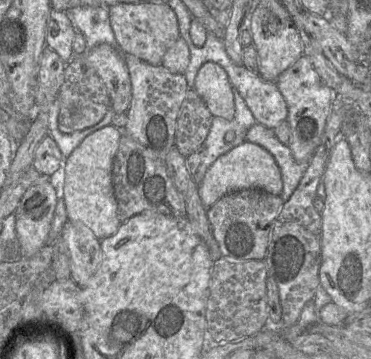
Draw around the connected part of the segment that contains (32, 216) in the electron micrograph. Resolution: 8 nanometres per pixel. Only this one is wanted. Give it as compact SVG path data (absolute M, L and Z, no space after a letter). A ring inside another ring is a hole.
M41 176L24 193L16 211L16 236L19 255L23 258L35 255L48 243L49 232L58 202L57 191L49 181L50 177Z

